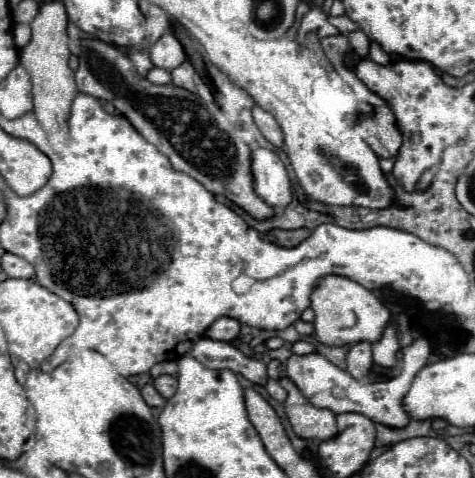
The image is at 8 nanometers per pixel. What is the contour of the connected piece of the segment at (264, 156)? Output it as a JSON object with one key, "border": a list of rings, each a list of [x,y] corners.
{"border":[[[270,149],[252,151],[254,189],[274,209],[284,209],[292,201],[292,185],[280,157]]]}

